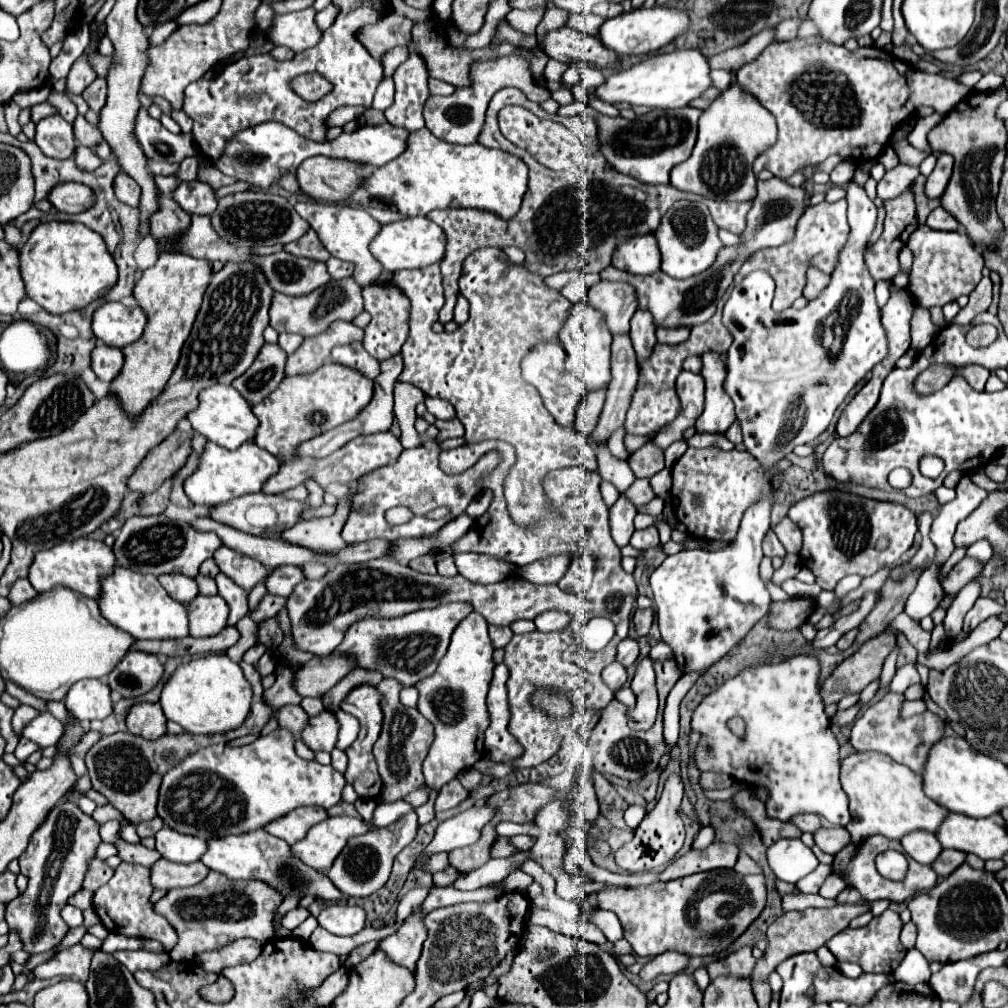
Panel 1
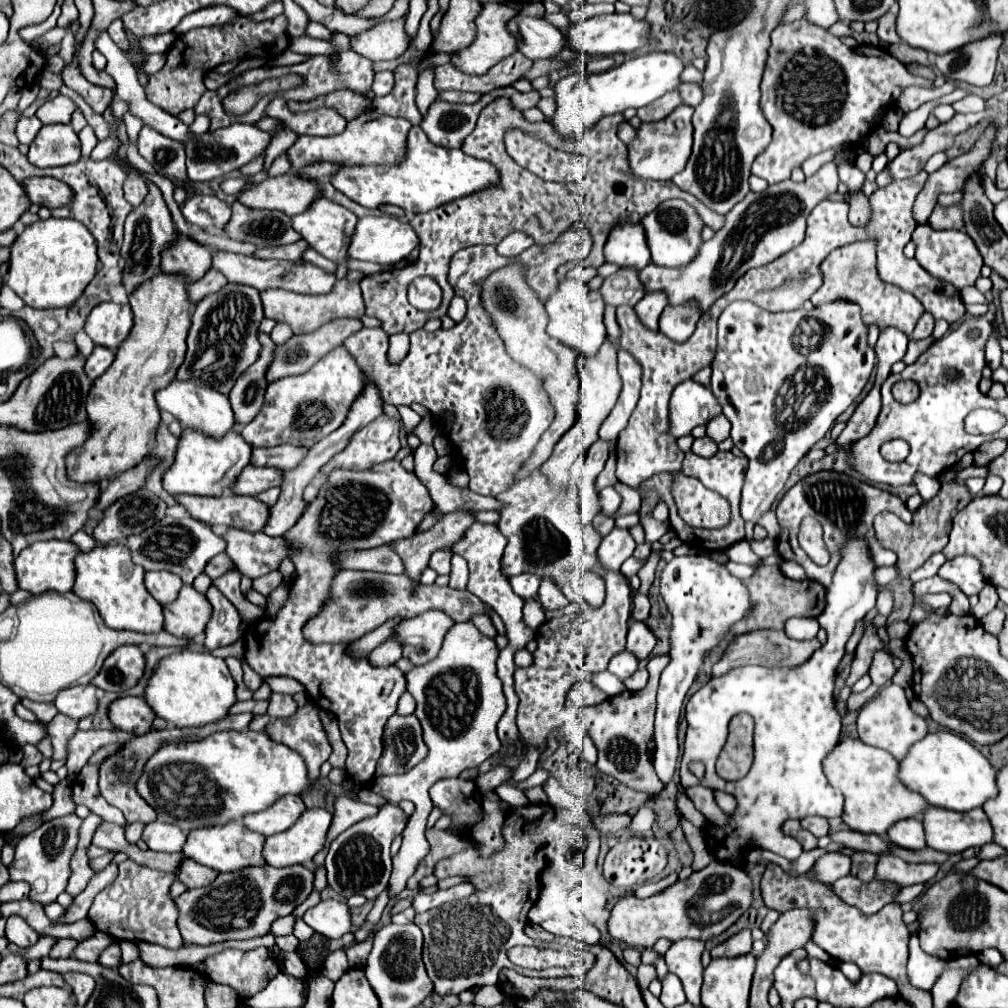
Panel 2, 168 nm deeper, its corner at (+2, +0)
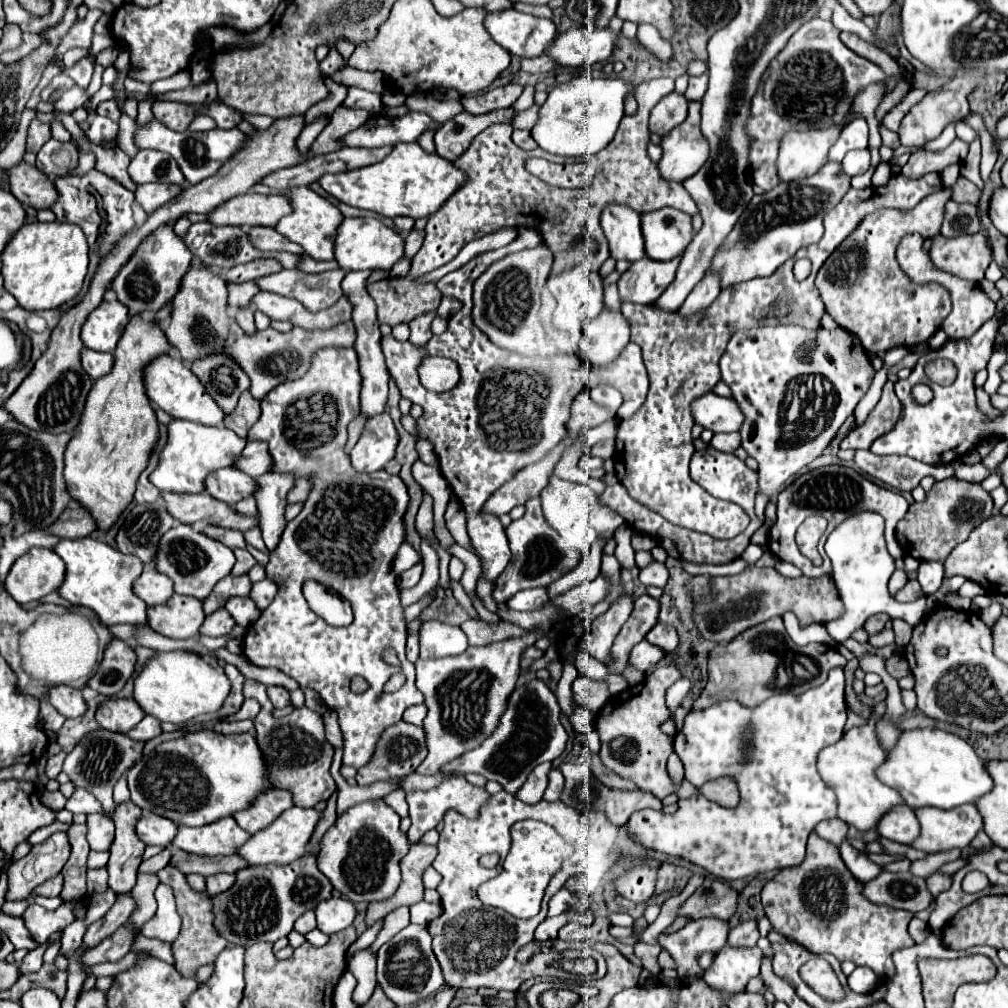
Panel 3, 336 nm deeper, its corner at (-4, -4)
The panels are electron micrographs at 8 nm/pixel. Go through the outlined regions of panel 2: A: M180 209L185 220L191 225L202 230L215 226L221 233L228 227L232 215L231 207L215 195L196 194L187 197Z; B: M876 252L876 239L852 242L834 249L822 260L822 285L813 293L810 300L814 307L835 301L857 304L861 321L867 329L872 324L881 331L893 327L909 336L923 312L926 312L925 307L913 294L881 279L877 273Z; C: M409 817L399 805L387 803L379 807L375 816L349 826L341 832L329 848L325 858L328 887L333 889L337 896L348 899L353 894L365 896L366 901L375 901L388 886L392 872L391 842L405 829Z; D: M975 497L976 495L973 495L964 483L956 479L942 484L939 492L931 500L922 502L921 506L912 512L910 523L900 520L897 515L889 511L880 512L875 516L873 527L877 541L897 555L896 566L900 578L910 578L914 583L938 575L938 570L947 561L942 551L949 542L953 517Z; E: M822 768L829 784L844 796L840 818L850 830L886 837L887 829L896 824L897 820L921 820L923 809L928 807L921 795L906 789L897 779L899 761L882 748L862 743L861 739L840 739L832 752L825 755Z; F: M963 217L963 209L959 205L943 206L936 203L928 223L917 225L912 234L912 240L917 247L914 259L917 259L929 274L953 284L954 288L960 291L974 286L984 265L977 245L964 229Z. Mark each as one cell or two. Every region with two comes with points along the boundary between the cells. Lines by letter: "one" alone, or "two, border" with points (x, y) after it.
A: one
B: one
C: one
D: two, border (941, 553), (933, 553), (913, 570), (908, 577)
E: one
F: two, border (928, 222), (934, 229), (963, 229)

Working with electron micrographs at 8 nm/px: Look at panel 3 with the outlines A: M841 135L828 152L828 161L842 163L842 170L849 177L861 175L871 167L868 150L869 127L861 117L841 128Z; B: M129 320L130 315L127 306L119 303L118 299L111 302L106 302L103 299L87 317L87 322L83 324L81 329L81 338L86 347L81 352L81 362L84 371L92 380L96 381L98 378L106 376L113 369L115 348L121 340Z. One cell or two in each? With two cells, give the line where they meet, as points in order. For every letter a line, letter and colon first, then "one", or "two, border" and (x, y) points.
A: two, border (867, 149), (851, 149), (842, 158), (842, 162)
B: two, border (86, 347), (92, 350), (110, 351), (113, 353)

